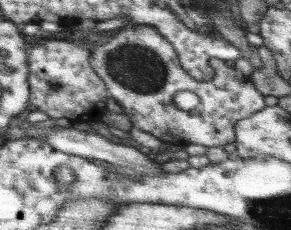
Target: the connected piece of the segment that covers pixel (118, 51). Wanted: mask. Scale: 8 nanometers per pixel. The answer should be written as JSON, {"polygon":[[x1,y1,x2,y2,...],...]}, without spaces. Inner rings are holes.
{"polygon":[[127,26,119,29,105,44,91,48,90,66,106,85,106,95,122,106,132,127,150,132,162,142,224,147,235,141,235,125,240,120,267,107,264,96,256,90,250,78,228,68,222,59,214,57,210,60,218,75,210,80,196,80,183,68,175,46,154,27],[182,90,198,94,200,104,196,110,184,112,174,106,174,94]]}

